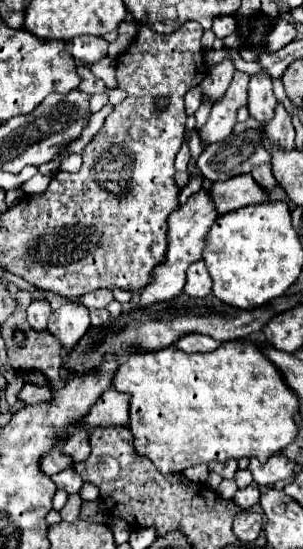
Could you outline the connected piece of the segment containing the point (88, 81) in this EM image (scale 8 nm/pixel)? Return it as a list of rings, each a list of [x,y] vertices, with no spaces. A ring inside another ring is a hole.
[[[79,63],[79,65],[77,65],[77,71],[79,71],[79,77],[81,77],[81,83],[79,83],[79,89],[81,89],[81,91],[87,91],[89,95],[93,95],[93,93],[103,93],[103,91],[105,91],[105,83],[101,83],[101,79],[97,79],[97,77],[91,73],[89,65]]]

